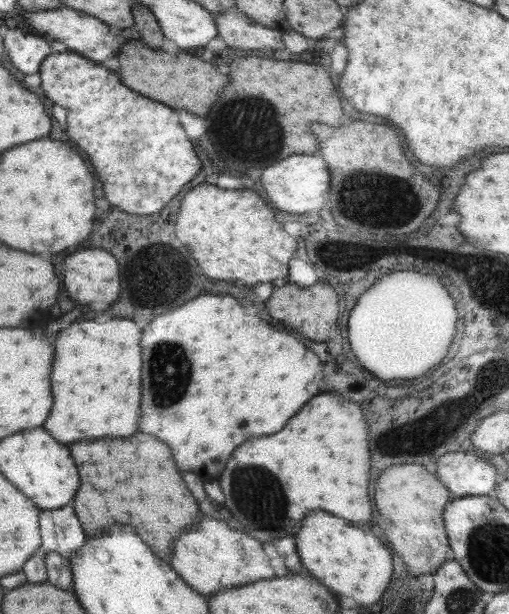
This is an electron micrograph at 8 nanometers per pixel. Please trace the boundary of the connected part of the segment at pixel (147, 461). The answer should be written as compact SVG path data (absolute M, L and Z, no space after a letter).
M135 433L129 439L79 441L79 443L69 445L69 451L71 451L71 459L77 465L79 477L81 477L79 479L81 485L73 497L72 505L84 534L89 537L111 525L129 525L135 529L137 537L141 537L141 541L145 541L155 551L155 557L161 557L169 564L171 541L175 537L179 537L181 533L185 533L185 523L187 523L187 529L189 529L189 525L197 523L197 519L195 519L197 503L191 497L191 493L187 491L183 479L179 477L169 449L163 443L159 443L155 437Z

